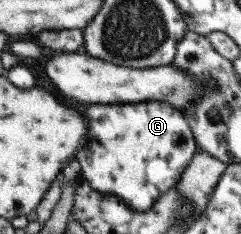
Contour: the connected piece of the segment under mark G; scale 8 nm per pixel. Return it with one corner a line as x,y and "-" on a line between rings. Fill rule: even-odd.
145,100
135,103
90,104
84,114
87,119
87,143
79,147
75,159
79,163
80,177
102,196
121,199
133,211
147,211
165,191
174,187
181,172
197,151
194,137
181,111
167,102

